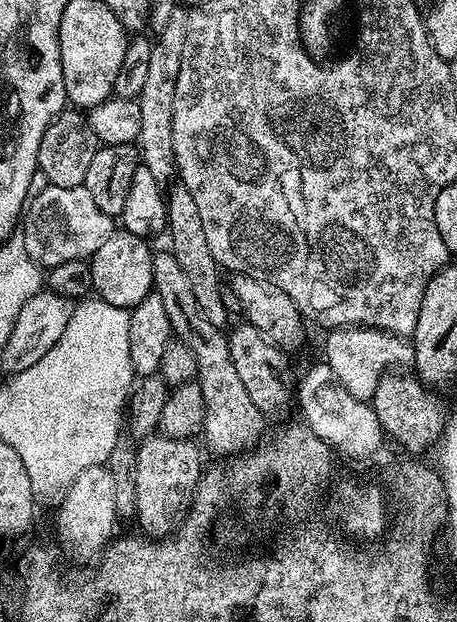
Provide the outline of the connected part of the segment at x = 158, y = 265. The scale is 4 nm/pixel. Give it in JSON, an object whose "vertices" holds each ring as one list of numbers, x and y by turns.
{"vertices":[[170,251,156,252,153,256,153,292,161,295,174,336,189,346,194,354,196,378,205,398,205,423,201,434,203,440,219,455,231,457,241,453,248,445,256,443,266,430,265,415,253,403,238,377,233,359,229,356,224,330,205,319,193,296,193,287,189,287,189,275,185,275,181,263,177,263]]}

